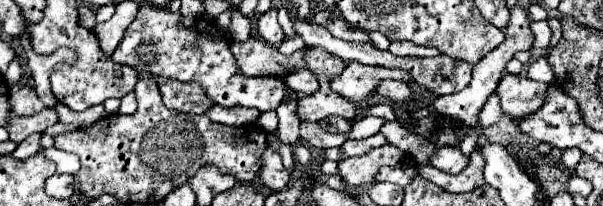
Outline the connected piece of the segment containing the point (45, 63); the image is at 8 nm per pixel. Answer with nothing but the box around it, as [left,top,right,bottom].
[20,27,66,107]

